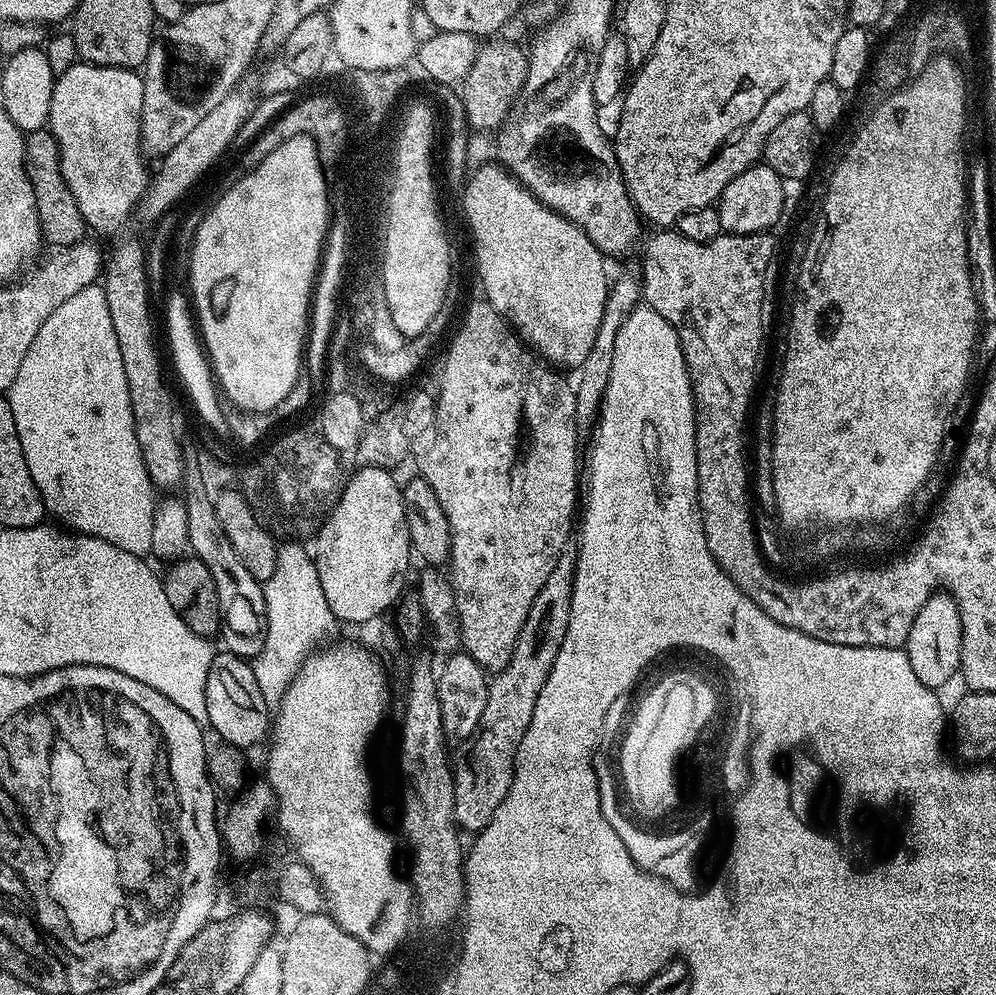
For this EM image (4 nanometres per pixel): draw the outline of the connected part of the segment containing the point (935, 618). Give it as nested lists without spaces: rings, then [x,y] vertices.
[[[937,591],[924,606],[918,610],[918,618],[914,618],[914,626],[910,626],[910,634],[906,651],[910,658],[910,667],[922,686],[933,690],[940,687],[953,675],[960,671],[960,651],[962,650],[962,622],[958,614],[958,606],[954,598],[947,592]]]

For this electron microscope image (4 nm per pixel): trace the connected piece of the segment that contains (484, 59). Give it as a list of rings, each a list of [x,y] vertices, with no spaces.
[[[488,44],[479,49],[475,62],[470,66],[468,77],[462,85],[464,109],[469,129],[495,133],[508,117],[508,111],[520,88],[524,85],[528,58],[523,47],[516,44]]]

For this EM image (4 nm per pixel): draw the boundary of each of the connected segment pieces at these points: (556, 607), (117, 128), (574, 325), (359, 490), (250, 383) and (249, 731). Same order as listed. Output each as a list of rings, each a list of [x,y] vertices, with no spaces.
[[[569,546],[562,550],[554,570],[550,570],[550,578],[546,578],[542,590],[538,590],[538,598],[534,598],[534,606],[530,606],[530,614],[526,614],[526,622],[518,634],[510,662],[491,677],[488,685],[486,710],[482,710],[482,718],[476,728],[482,734],[478,742],[478,758],[482,758],[481,786],[493,794],[495,801],[506,798],[510,790],[518,746],[530,726],[538,694],[542,686],[546,686],[554,658],[558,658],[558,650],[562,650],[564,635],[570,626],[575,573],[576,548]]]
[[[77,62],[70,66],[62,75],[56,78],[54,94],[50,98],[50,114],[46,125],[49,132],[58,142],[58,154],[60,155],[60,165],[62,166],[62,178],[66,178],[66,186],[70,186],[70,194],[74,194],[74,202],[78,202],[78,210],[82,210],[82,218],[89,229],[97,232],[95,235],[116,236],[128,224],[128,219],[132,216],[132,207],[139,205],[143,201],[145,192],[148,191],[150,183],[150,172],[144,165],[146,161],[145,153],[140,146],[140,123],[142,122],[142,90],[144,89],[144,78],[139,71],[130,68],[111,68],[110,66],[98,66],[97,64],[85,64]]]
[[[499,162],[484,164],[475,172],[476,169],[467,177],[462,188],[462,191],[464,191],[464,212],[462,212],[462,216],[468,222],[471,243],[473,245],[476,243],[476,272],[480,275],[481,286],[484,287],[483,299],[499,316],[503,316],[508,321],[525,345],[535,349],[549,365],[560,370],[565,370],[564,368],[574,370],[578,366],[582,366],[582,362],[586,362],[590,350],[594,347],[594,338],[598,338],[598,326],[602,326],[602,310],[606,306],[606,298],[610,287],[610,275],[608,276],[608,268],[604,265],[606,263],[604,253],[598,250],[598,246],[594,246],[594,242],[590,242],[586,233],[574,222],[570,222],[561,212],[555,212],[553,208],[546,207],[503,164]]]
[[[360,466],[357,469],[357,472],[355,469],[347,477],[339,500],[314,537],[314,559],[326,602],[329,603],[337,621],[344,623],[345,620],[351,626],[357,626],[375,616],[385,615],[387,608],[392,603],[393,607],[401,599],[405,591],[404,575],[408,572],[408,556],[413,555],[404,513],[404,493],[401,485],[396,485],[396,480],[392,477],[395,475],[387,468]]]
[[[295,136],[286,142],[282,142],[282,146],[278,146],[278,150],[274,150],[270,154],[266,154],[264,161],[257,168],[247,169],[237,184],[232,184],[220,197],[216,200],[216,205],[209,207],[205,216],[202,218],[198,226],[192,242],[192,251],[189,254],[189,262],[186,267],[186,276],[188,273],[188,288],[190,291],[191,307],[194,309],[195,322],[198,325],[199,337],[203,341],[204,351],[207,353],[208,363],[211,365],[212,371],[215,373],[215,381],[219,387],[219,391],[225,397],[227,395],[234,403],[237,404],[241,413],[268,413],[272,408],[278,406],[278,402],[282,402],[284,398],[291,392],[291,388],[295,386],[297,378],[299,378],[299,370],[302,363],[302,357],[306,352],[306,333],[310,327],[310,305],[313,303],[313,298],[308,294],[308,280],[312,280],[312,264],[316,264],[316,247],[320,245],[320,228],[324,228],[324,184],[320,184],[320,168],[316,168],[320,163],[320,155],[316,149],[316,143],[308,136]]]
[[[227,650],[217,651],[210,666],[209,677],[206,678],[205,688],[208,715],[206,724],[221,736],[219,739],[223,743],[241,750],[249,750],[248,748],[255,744],[265,743],[270,732],[270,707],[263,700],[252,665],[245,657],[236,656]]]

